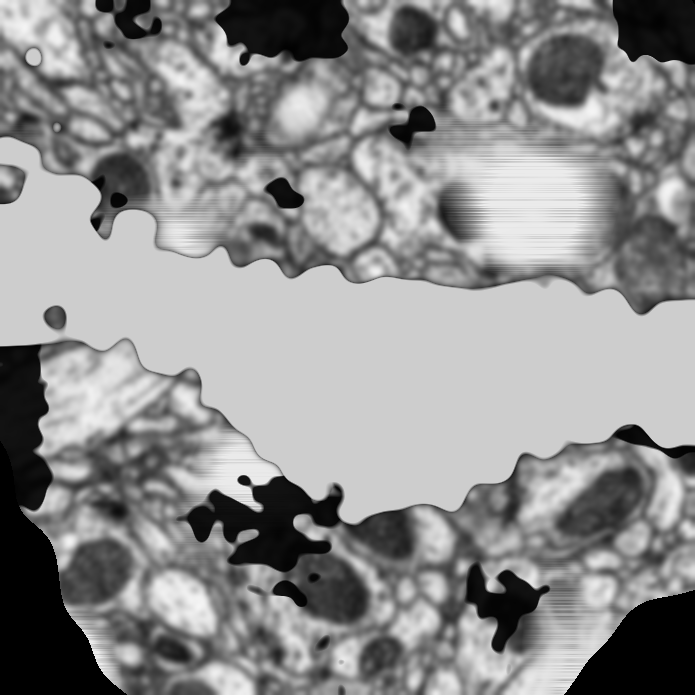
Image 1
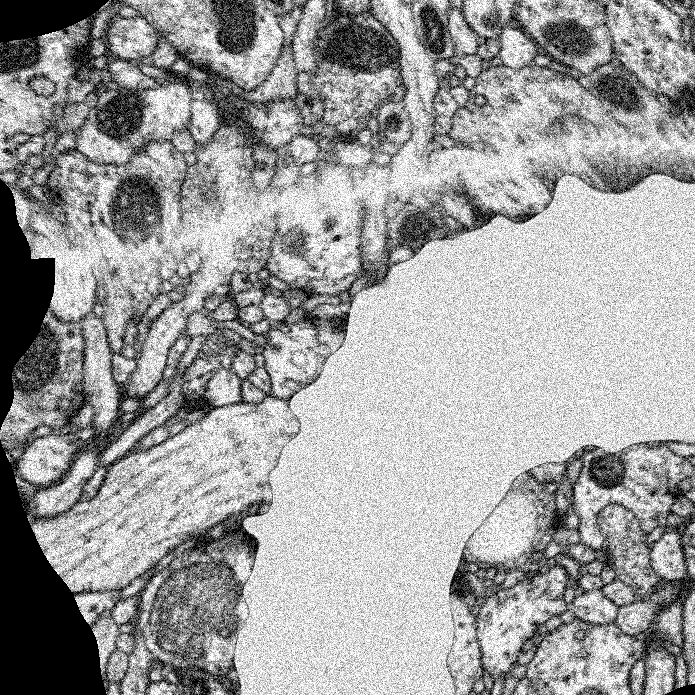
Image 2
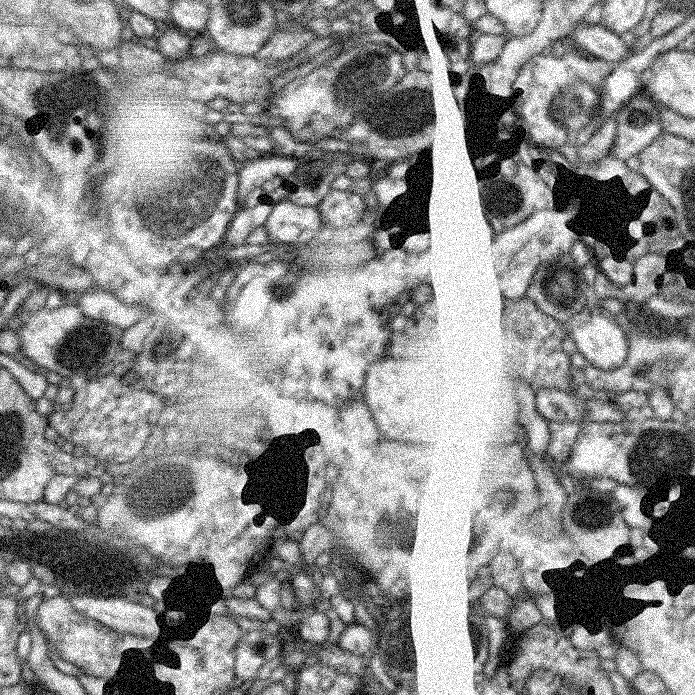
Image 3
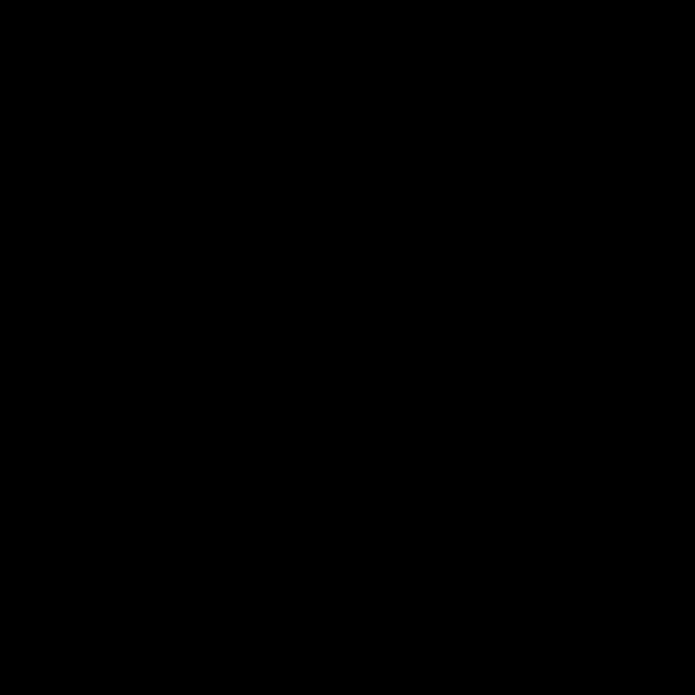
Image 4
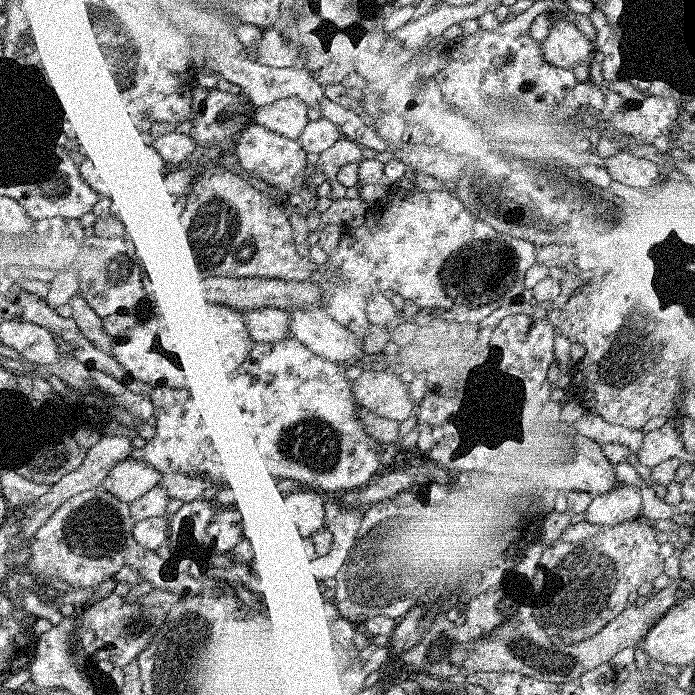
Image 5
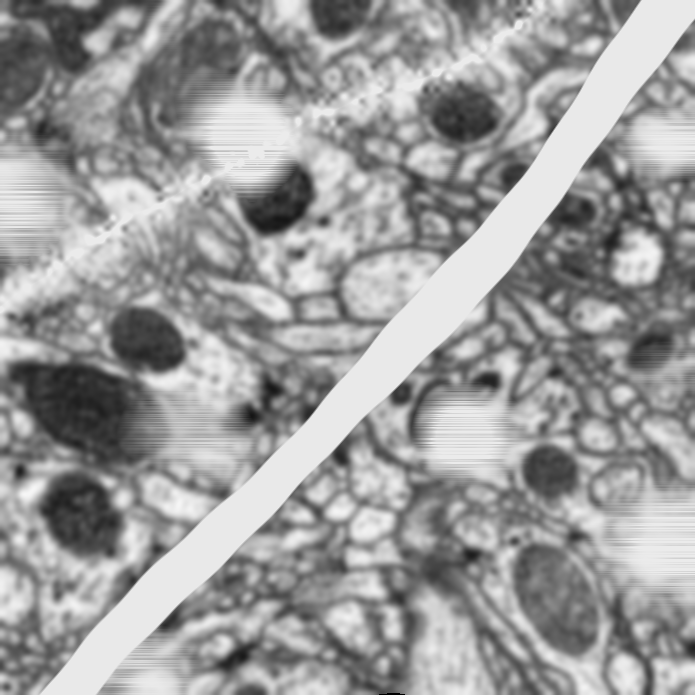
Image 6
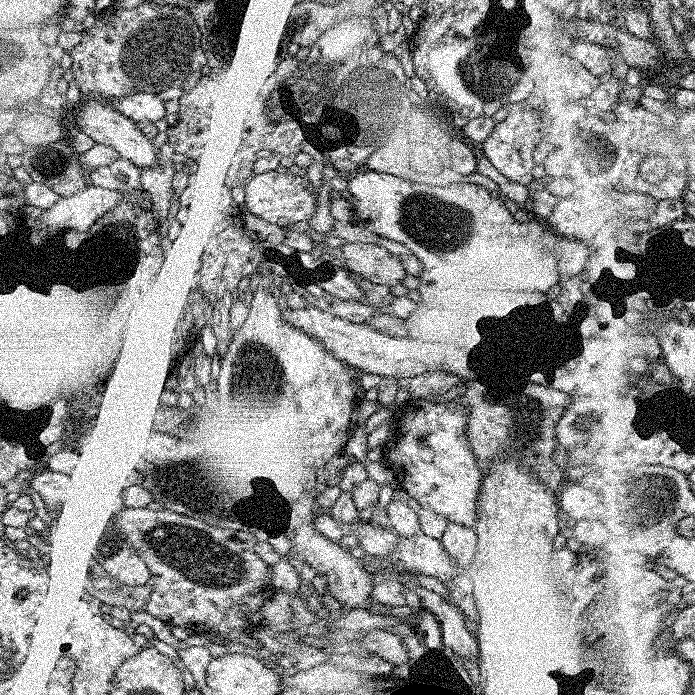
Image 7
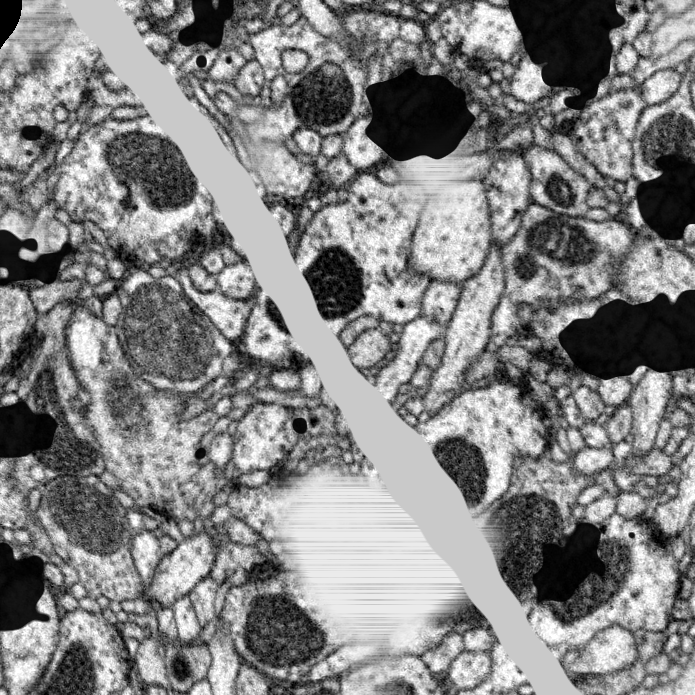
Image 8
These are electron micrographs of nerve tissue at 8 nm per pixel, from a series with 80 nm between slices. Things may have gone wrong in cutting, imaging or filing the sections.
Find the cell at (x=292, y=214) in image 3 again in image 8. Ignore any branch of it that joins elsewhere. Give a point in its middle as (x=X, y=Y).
(x=240, y=280)

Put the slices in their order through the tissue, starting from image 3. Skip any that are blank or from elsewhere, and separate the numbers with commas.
3, 5, 6, 8, 7, 1, 2

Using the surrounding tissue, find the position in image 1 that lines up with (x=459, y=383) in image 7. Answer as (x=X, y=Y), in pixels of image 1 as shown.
(x=298, y=266)

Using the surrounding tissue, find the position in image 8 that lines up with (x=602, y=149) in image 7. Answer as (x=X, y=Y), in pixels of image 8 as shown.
(x=327, y=79)

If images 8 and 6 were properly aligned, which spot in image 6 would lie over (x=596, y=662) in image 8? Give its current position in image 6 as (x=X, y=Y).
(x=0, y=568)

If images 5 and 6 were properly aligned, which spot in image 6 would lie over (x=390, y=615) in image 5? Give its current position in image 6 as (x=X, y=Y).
(x=191, y=22)

